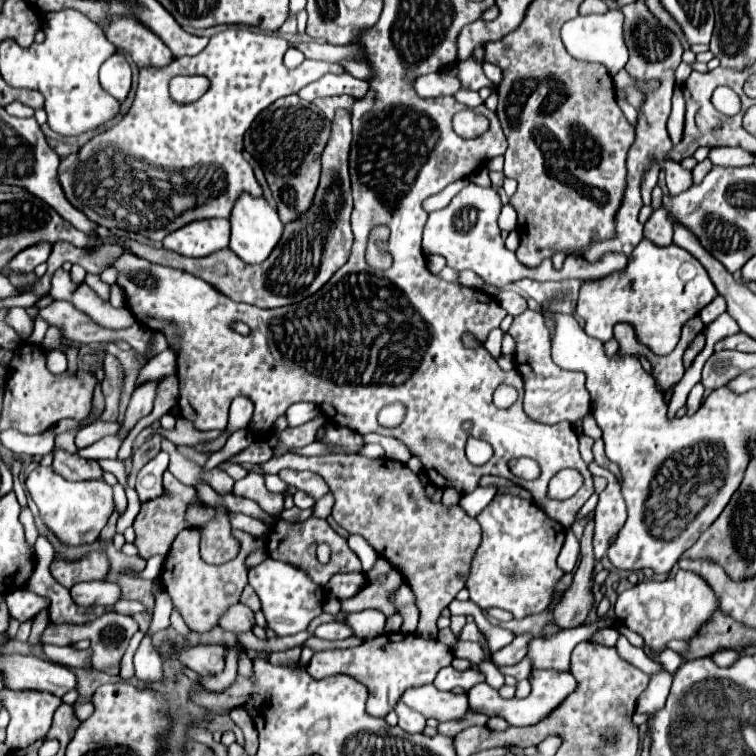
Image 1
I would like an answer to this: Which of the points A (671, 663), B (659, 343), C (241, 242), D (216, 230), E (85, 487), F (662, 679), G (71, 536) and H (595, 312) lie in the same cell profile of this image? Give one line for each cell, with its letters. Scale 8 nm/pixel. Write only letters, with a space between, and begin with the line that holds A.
A
B H
C
D
E G
F

